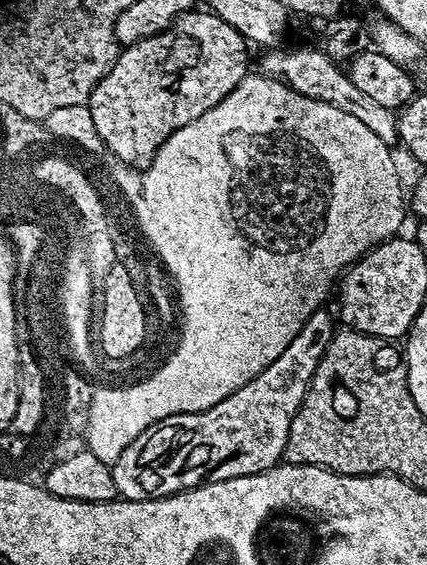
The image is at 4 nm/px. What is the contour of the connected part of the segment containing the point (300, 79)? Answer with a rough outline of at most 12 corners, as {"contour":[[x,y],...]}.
{"contour":[[269,48],[260,73],[398,145],[397,114],[371,100],[324,49]]}

